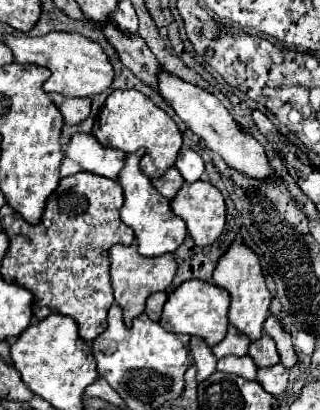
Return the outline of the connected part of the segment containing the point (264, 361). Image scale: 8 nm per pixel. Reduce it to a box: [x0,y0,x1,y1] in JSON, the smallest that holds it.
[249,335,279,367]

